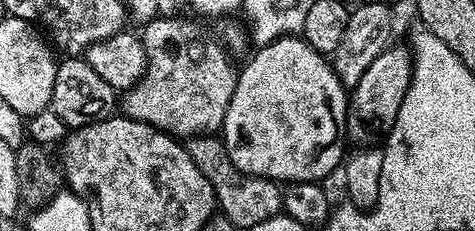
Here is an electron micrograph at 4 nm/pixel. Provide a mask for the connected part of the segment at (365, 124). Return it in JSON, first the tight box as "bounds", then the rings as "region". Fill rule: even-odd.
{"bounds":[346,46,414,145],"region":[[[387,46],[374,59],[372,66],[364,70],[360,82],[356,82],[356,86],[349,89],[346,106],[346,135],[353,143],[355,140],[355,145],[377,145],[396,122],[396,114],[400,114],[400,102],[404,102],[404,94],[408,92],[414,65],[409,47],[394,47]]]}

